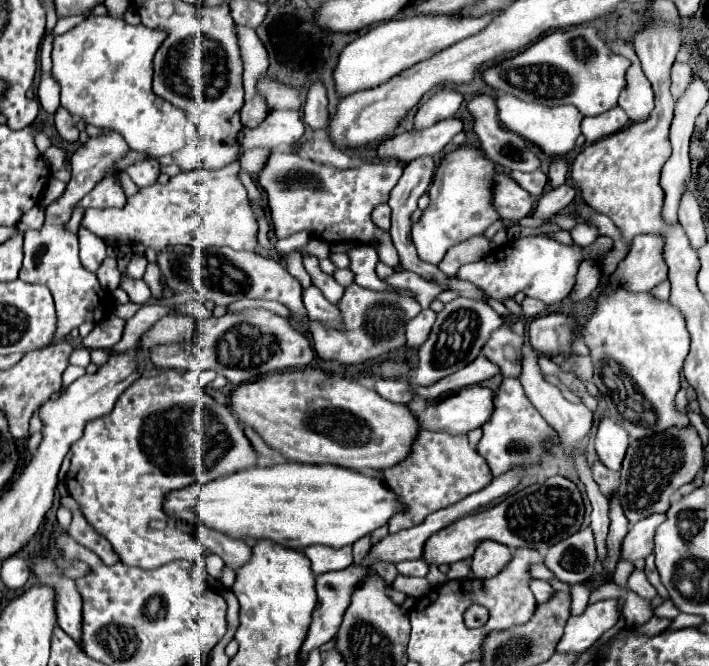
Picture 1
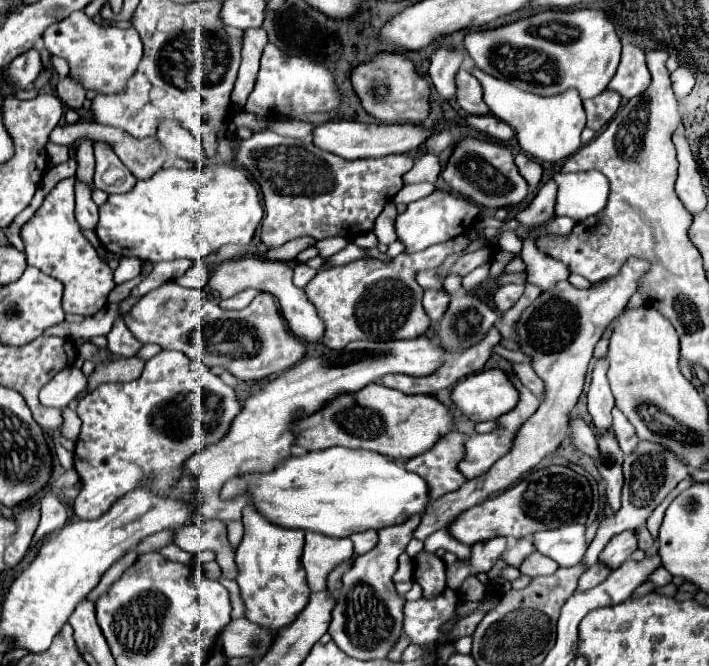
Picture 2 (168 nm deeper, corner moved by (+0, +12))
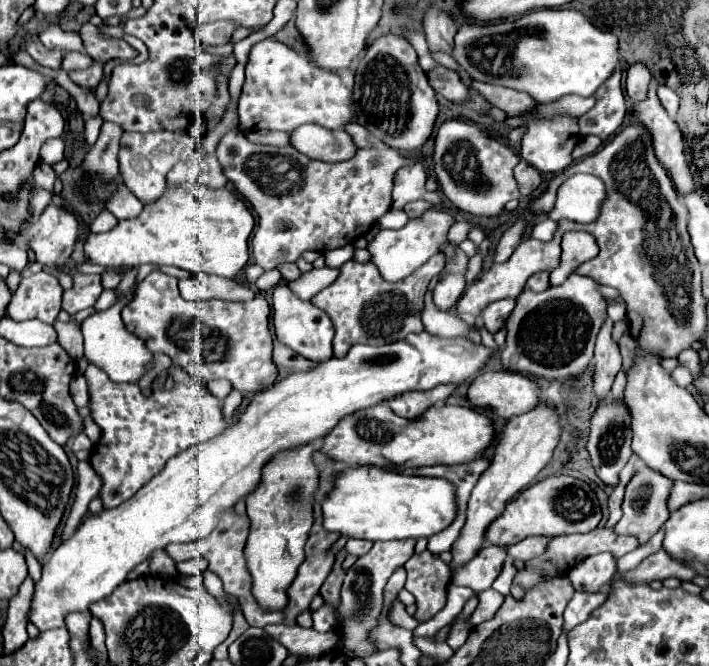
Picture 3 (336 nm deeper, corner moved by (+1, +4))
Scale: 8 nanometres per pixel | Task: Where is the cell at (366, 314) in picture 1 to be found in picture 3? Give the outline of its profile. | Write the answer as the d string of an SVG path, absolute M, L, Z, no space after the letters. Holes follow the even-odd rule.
M437 252L431 256L421 268L417 268L411 276L399 280L399 282L387 282L379 274L379 270L367 262L345 262L341 266L339 278L323 288L319 294L311 298L311 302L327 312L335 326L335 338L333 338L333 354L337 358L345 356L347 350L355 344L371 344L371 346L383 346L391 344L395 340L403 340L403 336L409 336L413 332L423 332L425 326L421 322L423 312L423 296L429 286L429 280L437 274L441 274L445 268L445 256L443 252Z

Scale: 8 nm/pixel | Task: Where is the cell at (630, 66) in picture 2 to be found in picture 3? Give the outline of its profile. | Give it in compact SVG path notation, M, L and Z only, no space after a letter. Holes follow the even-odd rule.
M635 62L627 68L625 90L627 90L627 96L633 100L633 104L639 104L639 100L647 98L649 82L651 82L651 72L647 70L645 64Z

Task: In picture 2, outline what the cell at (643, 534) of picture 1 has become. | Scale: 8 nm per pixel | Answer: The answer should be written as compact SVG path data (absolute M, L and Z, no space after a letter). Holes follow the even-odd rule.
M634 530L632 532L622 532L622 534L616 534L606 546L604 550L600 552L598 560L610 568L610 570L616 570L624 564L624 560L630 558L630 554L638 548L636 544L636 534Z

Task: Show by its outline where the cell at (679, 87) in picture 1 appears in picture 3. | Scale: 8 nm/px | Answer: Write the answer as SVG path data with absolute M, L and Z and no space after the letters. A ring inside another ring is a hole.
M659 86L659 90L657 90L657 96L659 96L661 104L665 106L665 110L669 112L669 116L671 116L671 118L675 118L677 110L679 110L679 96L677 96L677 92L675 92L673 88Z

